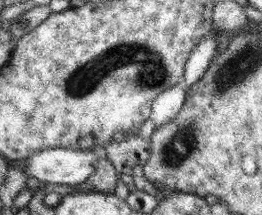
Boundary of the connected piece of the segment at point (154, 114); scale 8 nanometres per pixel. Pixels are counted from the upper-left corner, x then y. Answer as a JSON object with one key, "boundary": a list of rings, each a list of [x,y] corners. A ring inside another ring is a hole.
{"boundary":[[[182,84],[171,86],[168,90],[163,90],[151,104],[150,120],[156,127],[170,122],[182,108],[186,100],[187,89]]]}

